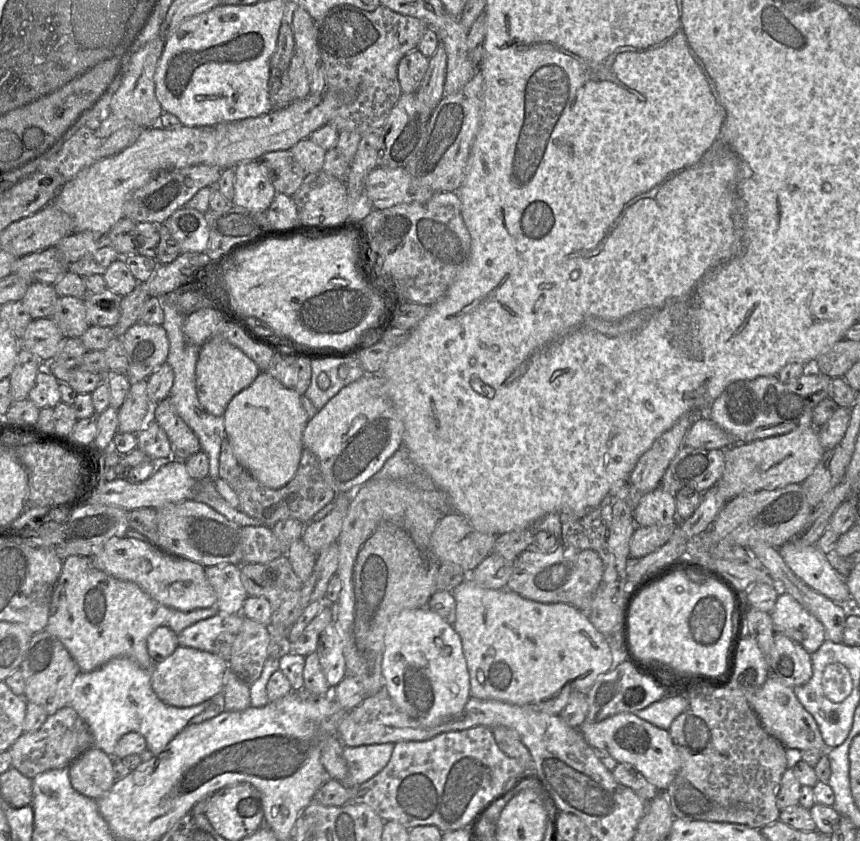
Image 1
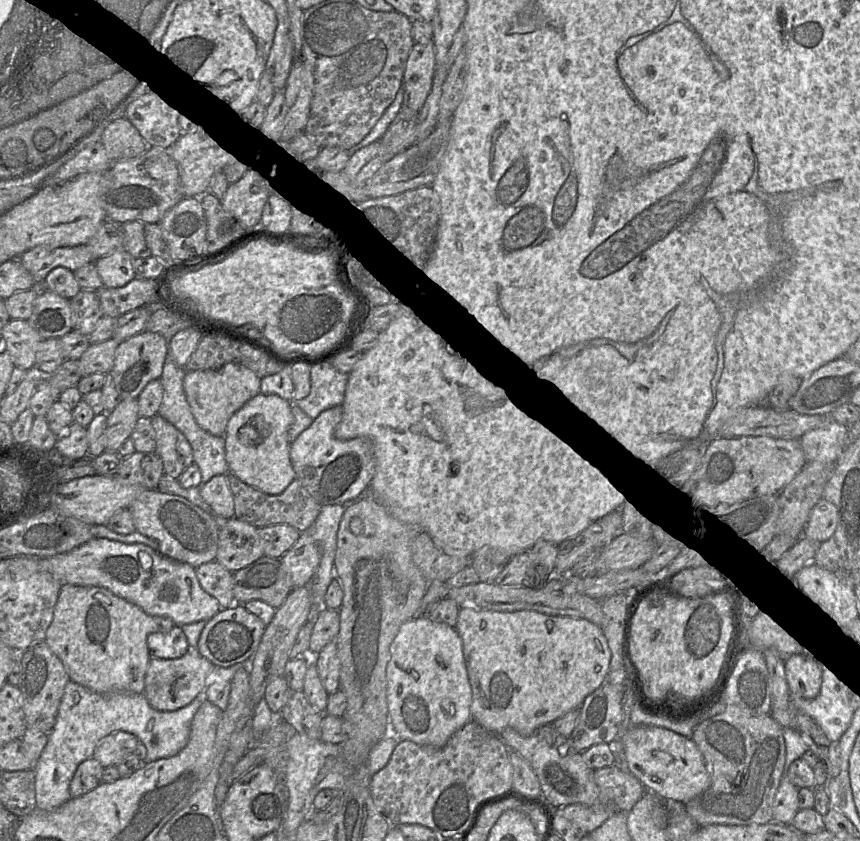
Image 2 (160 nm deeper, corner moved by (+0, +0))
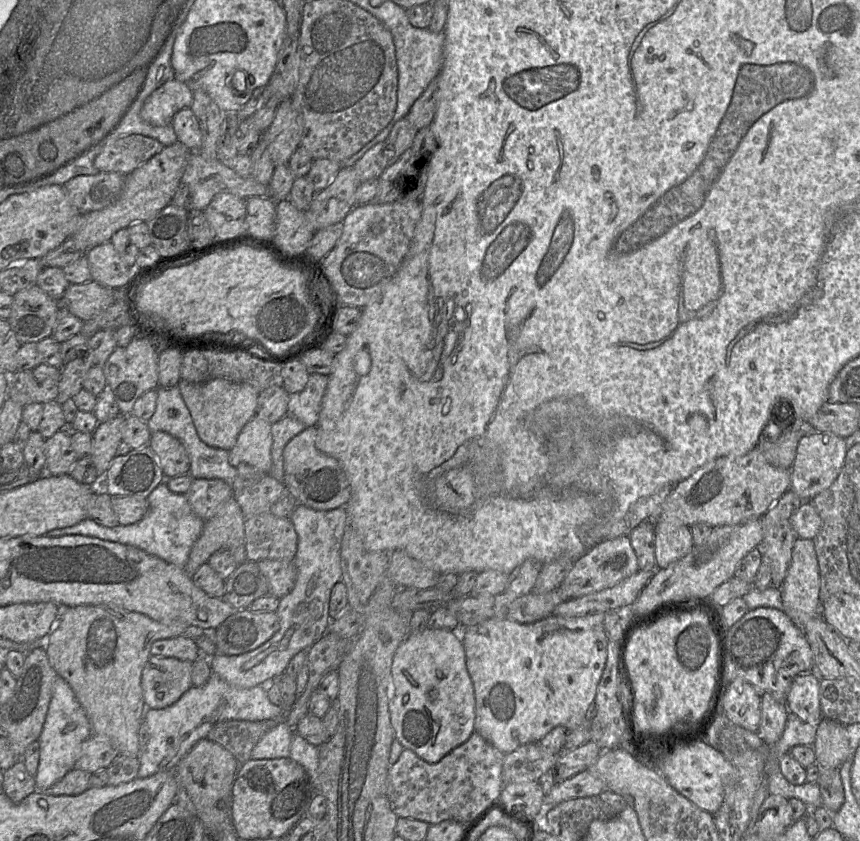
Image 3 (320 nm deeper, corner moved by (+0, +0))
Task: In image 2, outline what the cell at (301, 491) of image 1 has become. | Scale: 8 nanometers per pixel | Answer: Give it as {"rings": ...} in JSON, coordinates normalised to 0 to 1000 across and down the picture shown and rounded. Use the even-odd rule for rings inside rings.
{"rings":[[[269,561],[264,562],[264,568],[272,592],[272,614],[298,628],[336,623],[348,633],[359,631],[374,603],[345,567],[326,587],[309,587],[284,574]]]}

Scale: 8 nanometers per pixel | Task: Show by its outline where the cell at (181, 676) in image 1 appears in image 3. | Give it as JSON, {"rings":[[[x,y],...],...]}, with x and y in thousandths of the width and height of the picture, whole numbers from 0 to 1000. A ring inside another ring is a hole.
{"rings":[[[176,779],[164,803],[170,843],[191,843],[224,816],[223,788],[200,781]]]}

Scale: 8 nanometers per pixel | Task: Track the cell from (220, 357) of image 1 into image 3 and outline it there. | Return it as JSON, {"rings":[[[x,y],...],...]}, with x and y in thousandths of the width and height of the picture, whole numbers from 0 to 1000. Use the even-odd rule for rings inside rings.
{"rings":[[[250,449],[233,457],[209,451],[206,459],[222,492],[229,516],[243,530],[269,535],[281,509],[298,493],[302,465],[291,457]]]}

